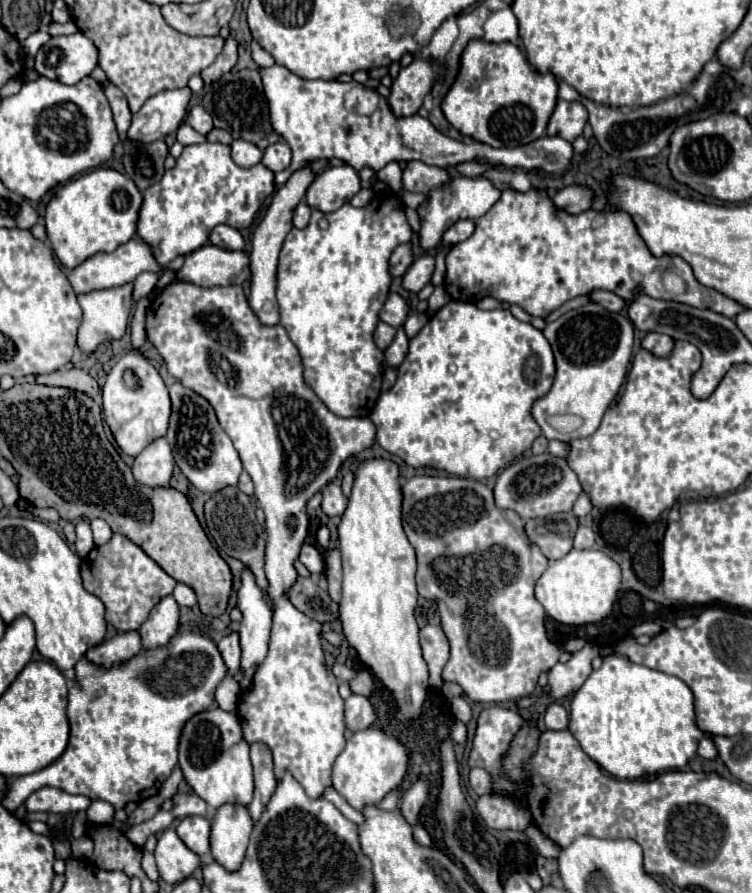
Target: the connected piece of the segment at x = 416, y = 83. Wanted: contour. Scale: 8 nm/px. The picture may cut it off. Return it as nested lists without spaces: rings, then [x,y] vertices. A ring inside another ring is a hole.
[[[414,57],[408,67],[400,69],[400,75],[390,87],[388,103],[398,117],[410,117],[420,107],[424,97],[432,91],[436,83],[436,61]]]

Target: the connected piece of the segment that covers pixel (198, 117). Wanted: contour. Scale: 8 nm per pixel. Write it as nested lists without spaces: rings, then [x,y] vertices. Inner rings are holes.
[[[192,107],[186,121],[202,135],[206,135],[212,129],[212,117],[202,107]]]

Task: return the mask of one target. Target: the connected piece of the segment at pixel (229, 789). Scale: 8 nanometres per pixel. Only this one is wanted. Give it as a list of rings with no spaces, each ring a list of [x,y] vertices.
[[[220,707],[198,713],[184,725],[180,739],[180,767],[194,793],[212,809],[226,803],[248,807],[254,797],[250,747],[244,745],[244,737],[240,737],[240,721],[236,721],[236,715],[222,711]]]

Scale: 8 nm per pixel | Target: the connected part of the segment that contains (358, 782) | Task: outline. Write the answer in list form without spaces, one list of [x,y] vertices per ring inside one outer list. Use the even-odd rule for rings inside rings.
[[[362,729],[348,739],[344,751],[336,757],[332,781],[334,789],[354,809],[360,811],[366,805],[378,805],[386,793],[396,789],[406,775],[406,767],[408,767],[408,753],[400,739],[380,729]]]

